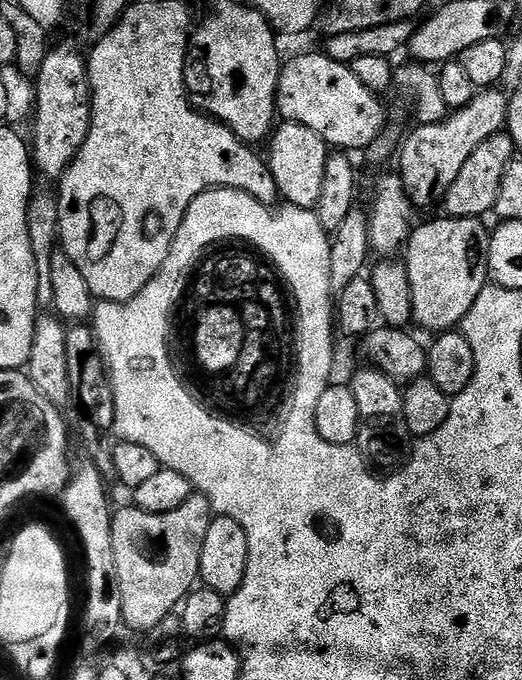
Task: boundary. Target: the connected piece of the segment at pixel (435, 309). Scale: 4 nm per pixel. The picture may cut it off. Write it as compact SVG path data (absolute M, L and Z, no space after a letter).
M443 218L432 220L429 224L413 227L406 245L408 260L406 267L410 276L410 294L412 295L412 318L418 325L429 328L432 334L439 334L463 325L470 306L482 294L489 283L488 274L488 237L489 229L483 228L480 220L457 220Z

